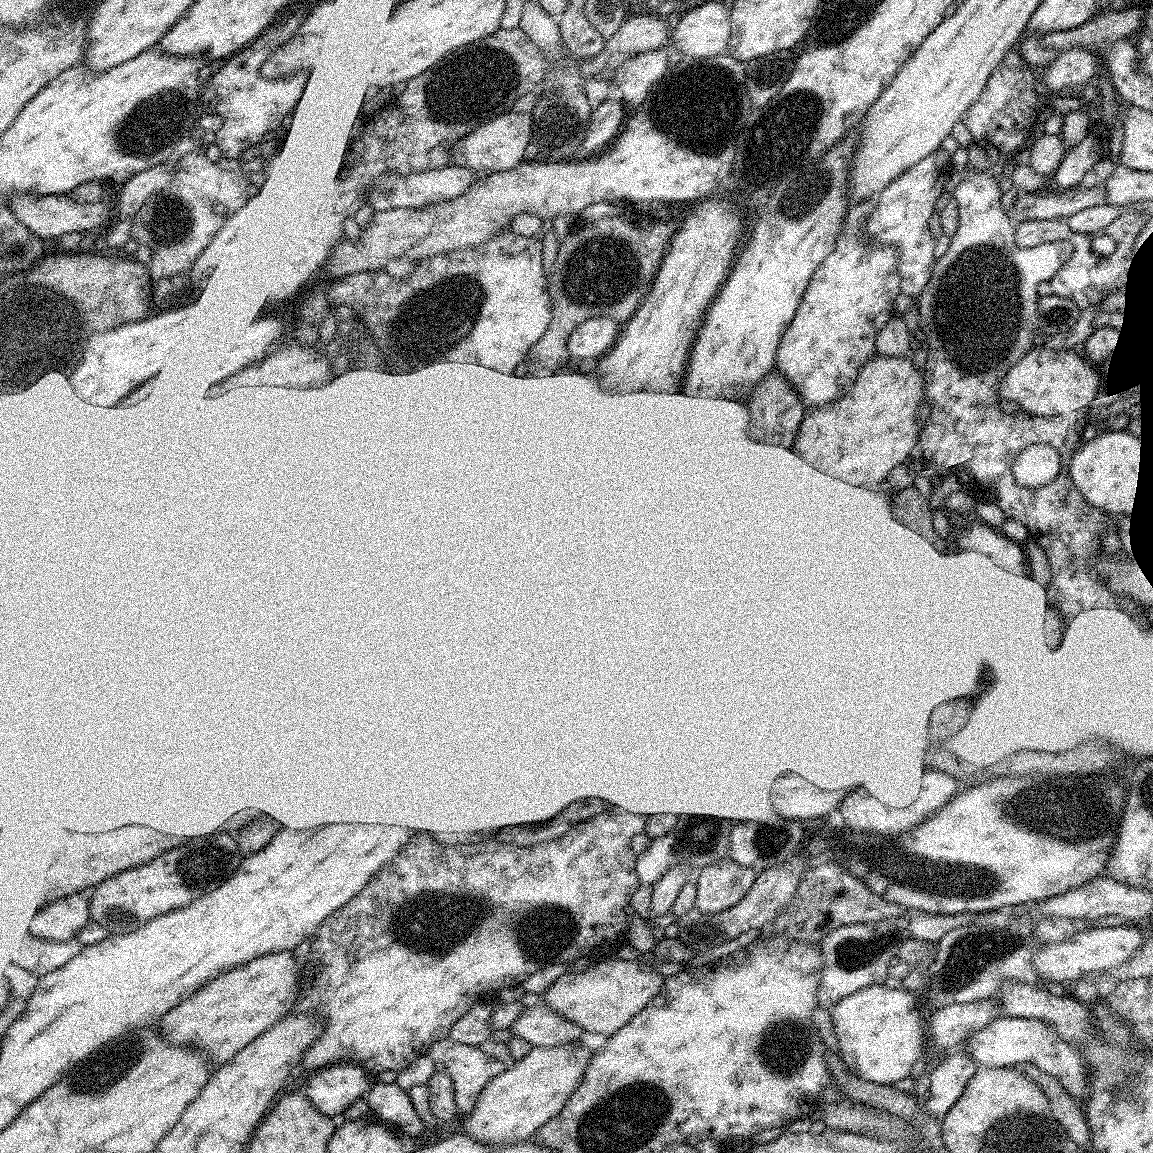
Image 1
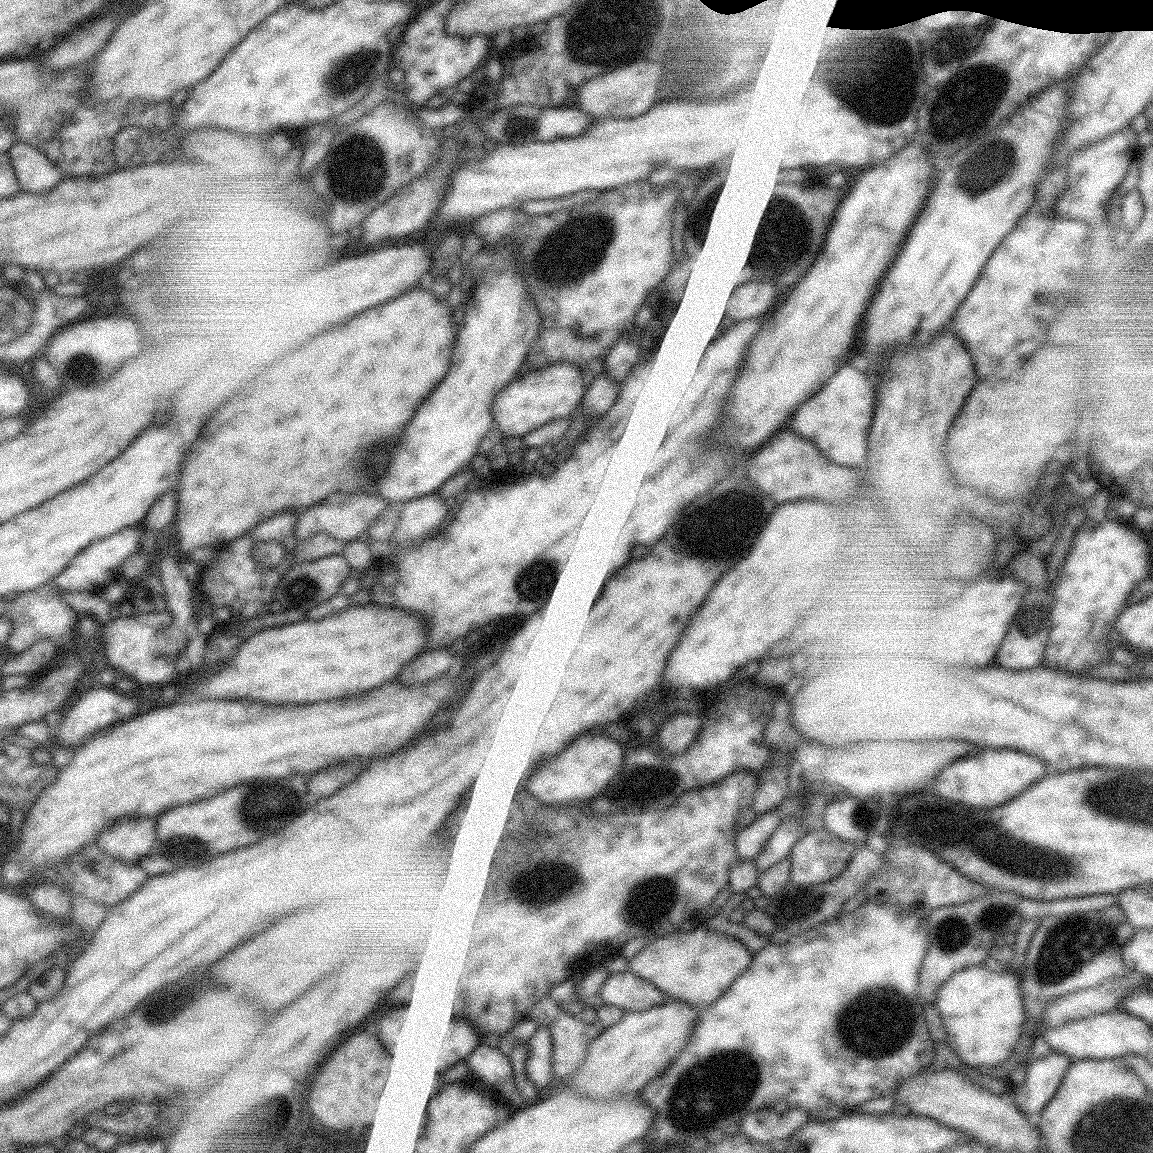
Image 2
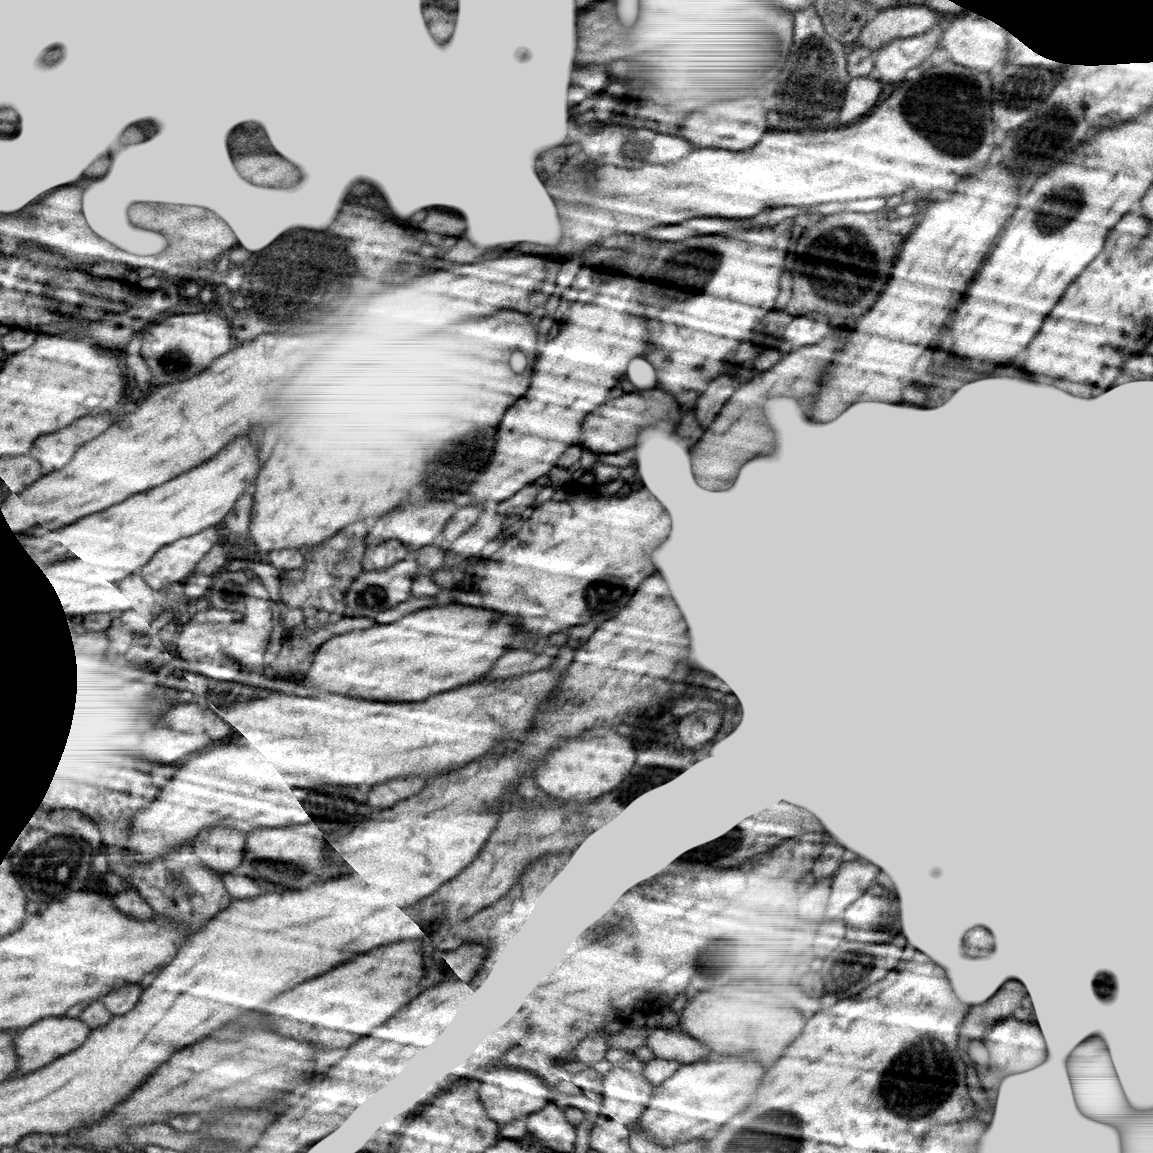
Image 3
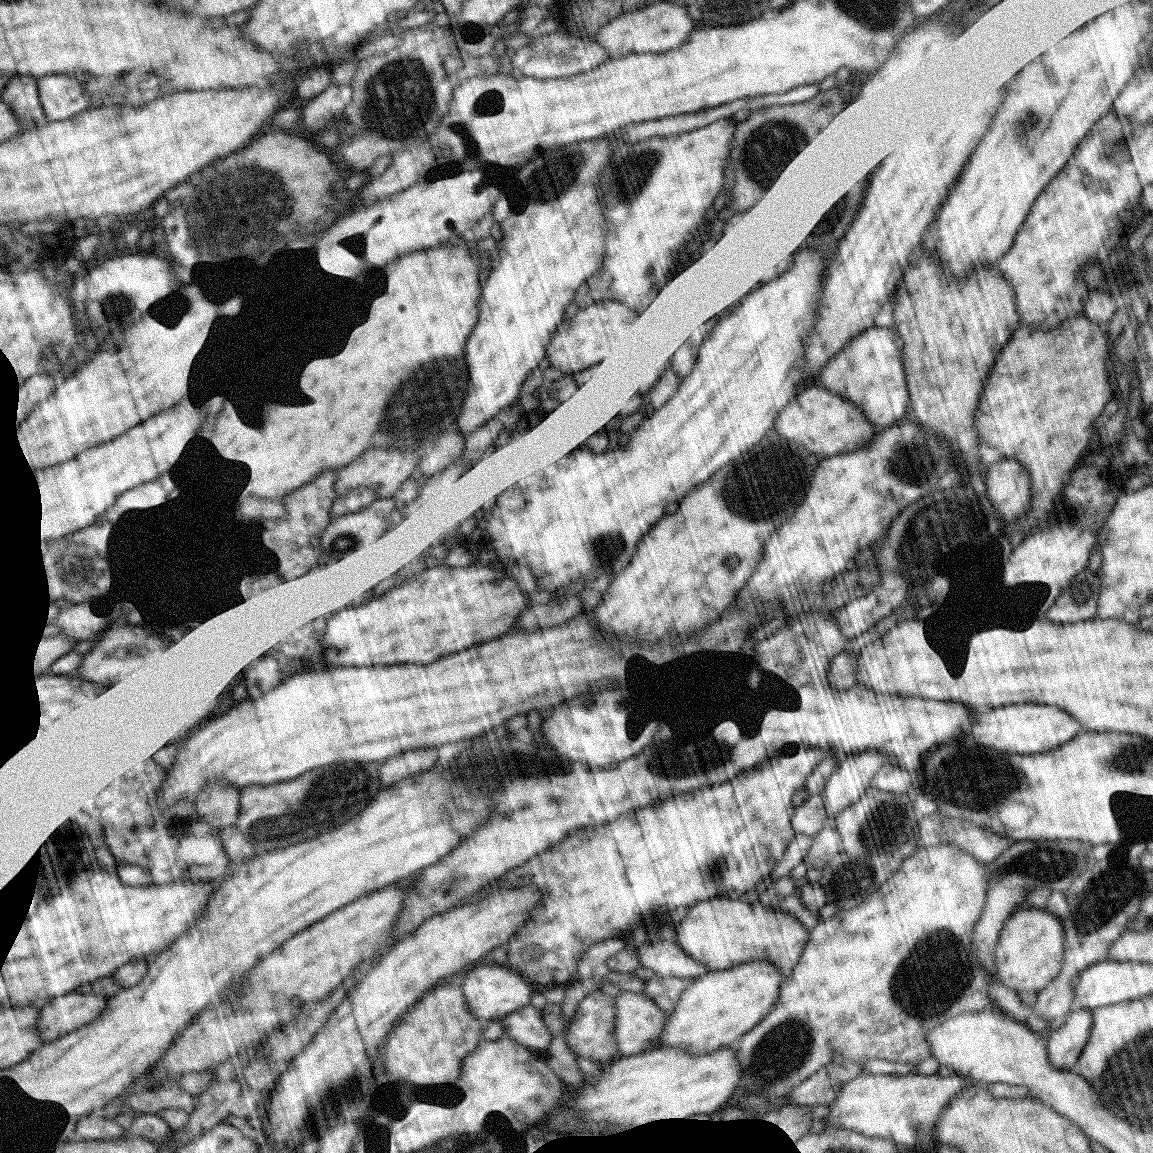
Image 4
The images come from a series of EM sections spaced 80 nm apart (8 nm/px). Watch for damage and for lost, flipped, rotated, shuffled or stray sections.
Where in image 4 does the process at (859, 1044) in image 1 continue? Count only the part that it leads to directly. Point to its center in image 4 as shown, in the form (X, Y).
(1029, 950)

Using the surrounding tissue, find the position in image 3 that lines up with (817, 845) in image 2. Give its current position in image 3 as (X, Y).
(873, 904)

